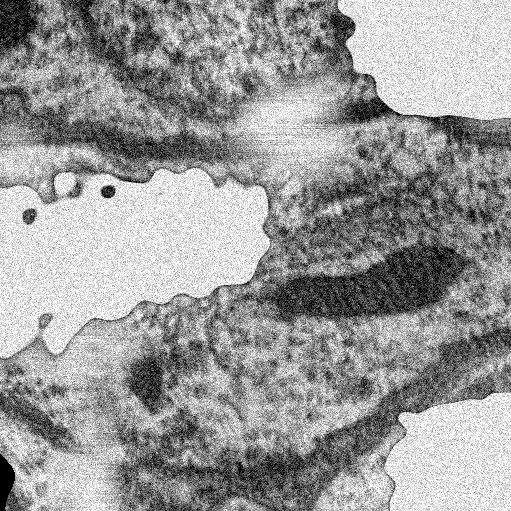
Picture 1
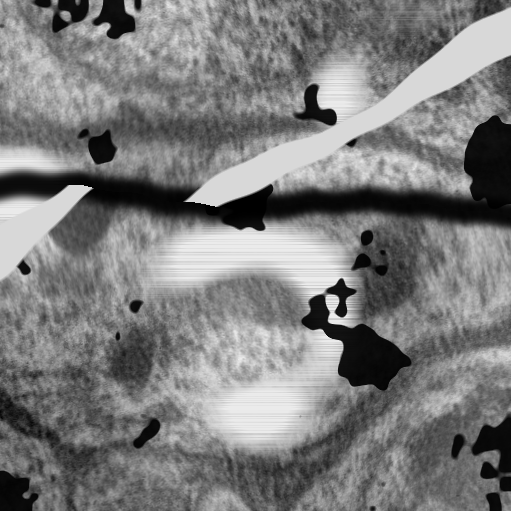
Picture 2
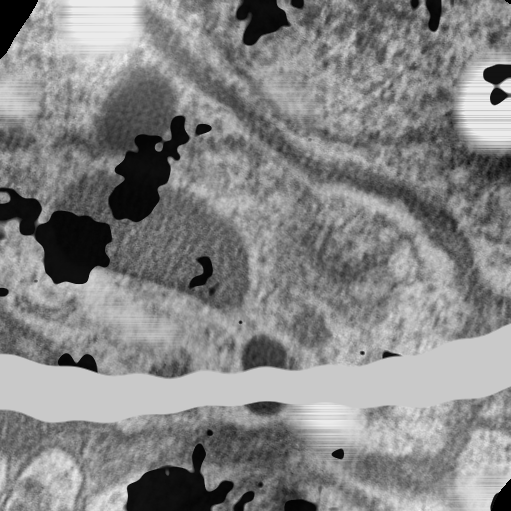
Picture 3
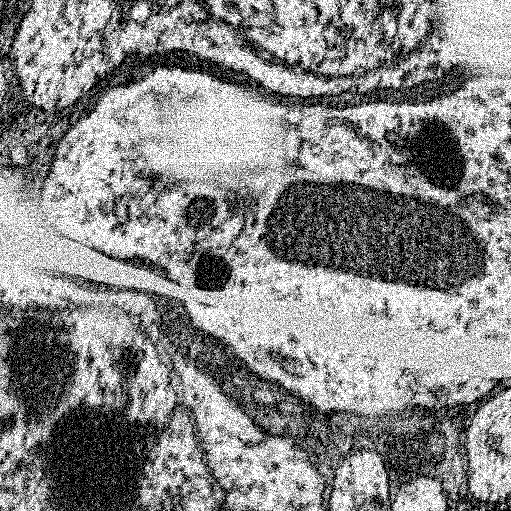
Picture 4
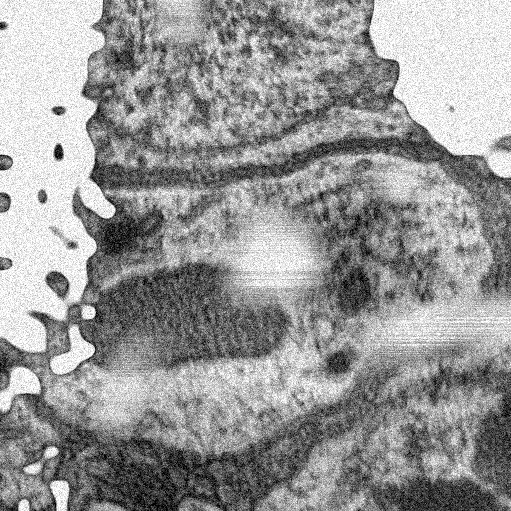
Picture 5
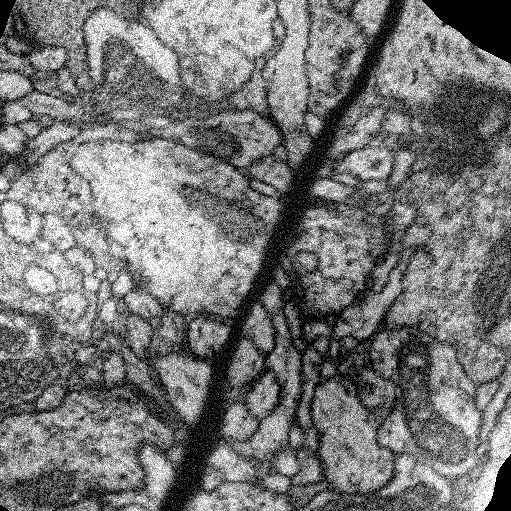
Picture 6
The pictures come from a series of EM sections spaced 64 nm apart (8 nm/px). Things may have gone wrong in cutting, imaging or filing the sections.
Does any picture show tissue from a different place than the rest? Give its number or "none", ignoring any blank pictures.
6

